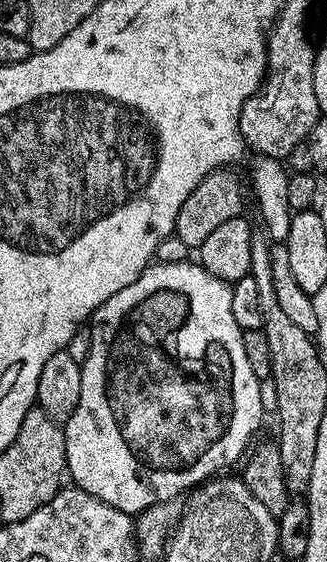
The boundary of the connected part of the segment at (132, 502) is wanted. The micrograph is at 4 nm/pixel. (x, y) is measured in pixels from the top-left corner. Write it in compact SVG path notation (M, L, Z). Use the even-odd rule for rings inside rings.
M196 261L189 262L186 266L170 266L167 262L159 262L146 266L145 273L138 276L135 284L119 288L119 292L115 292L111 300L104 302L93 313L91 325L88 327L91 332L91 352L87 360L81 363L83 388L79 388L79 404L75 404L75 412L71 412L69 419L63 423L65 464L68 477L71 476L77 481L74 482L76 489L86 490L91 496L130 516L136 516L160 502L172 498L180 499L186 492L192 491L195 484L204 483L210 476L216 475L217 466L229 466L233 458L240 459L241 450L248 451L254 441L252 434L257 430L257 418L259 419L259 380L255 372L247 368L247 355L241 347L243 331L239 324L233 322L231 316L232 289L227 288L227 283L223 280L211 276L211 272L205 271Z

